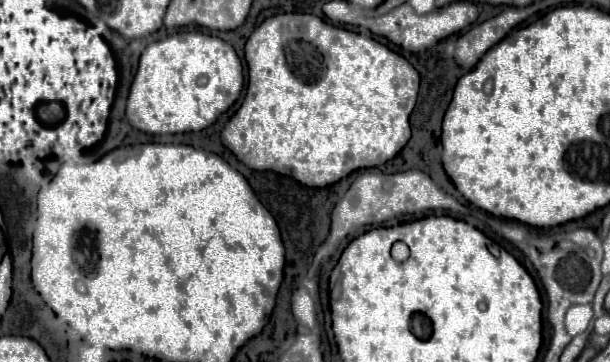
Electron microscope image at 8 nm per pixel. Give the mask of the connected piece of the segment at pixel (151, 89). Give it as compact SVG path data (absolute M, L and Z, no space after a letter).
M180 32L152 42L142 52L126 104L126 118L132 128L146 134L200 132L236 104L242 88L242 62L228 42L202 32Z

